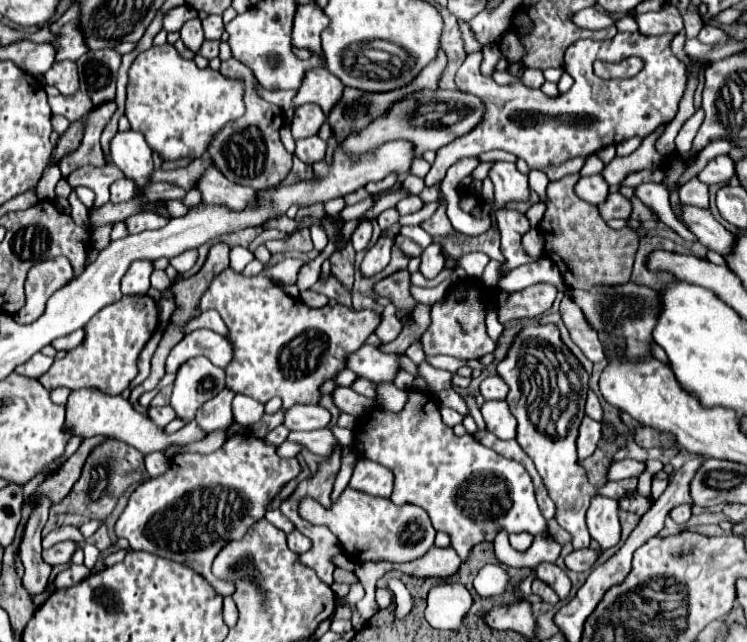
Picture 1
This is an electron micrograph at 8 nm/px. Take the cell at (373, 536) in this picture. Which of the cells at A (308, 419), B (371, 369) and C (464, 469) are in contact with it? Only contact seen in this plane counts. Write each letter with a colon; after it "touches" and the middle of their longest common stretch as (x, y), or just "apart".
A: apart
B: apart
C: touches (415, 505)

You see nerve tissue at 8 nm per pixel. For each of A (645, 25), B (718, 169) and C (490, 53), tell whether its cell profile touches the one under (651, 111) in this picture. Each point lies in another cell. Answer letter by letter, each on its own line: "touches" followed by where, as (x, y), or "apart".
A: touches (655, 35)
B: apart
C: touches (481, 65)

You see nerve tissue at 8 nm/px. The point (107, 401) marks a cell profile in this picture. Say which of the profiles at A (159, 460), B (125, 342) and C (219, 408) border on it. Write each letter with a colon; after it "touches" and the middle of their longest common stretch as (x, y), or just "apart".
A: touches (154, 452)
B: touches (96, 391)
C: touches (199, 427)

